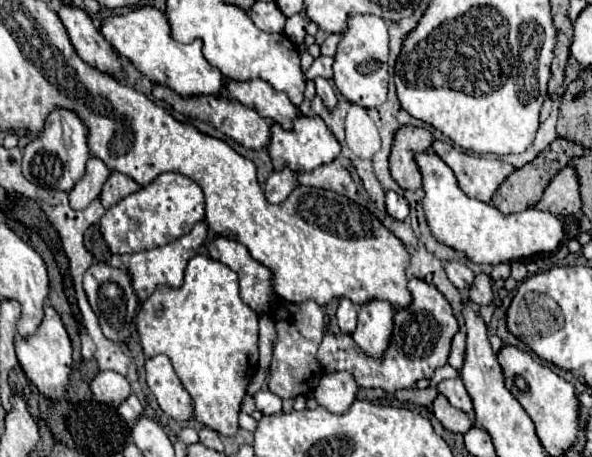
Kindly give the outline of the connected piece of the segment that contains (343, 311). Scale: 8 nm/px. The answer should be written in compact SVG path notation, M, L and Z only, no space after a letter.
M343 298L339 308L337 308L337 320L339 320L339 328L345 332L345 334L353 334L355 332L355 326L357 326L357 306Z

